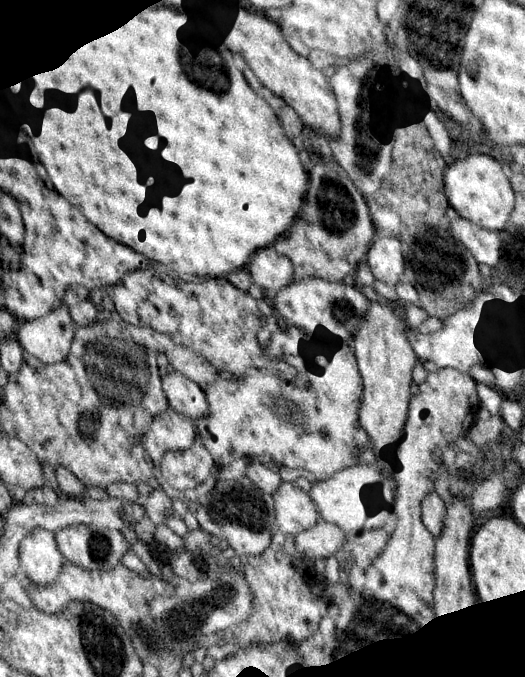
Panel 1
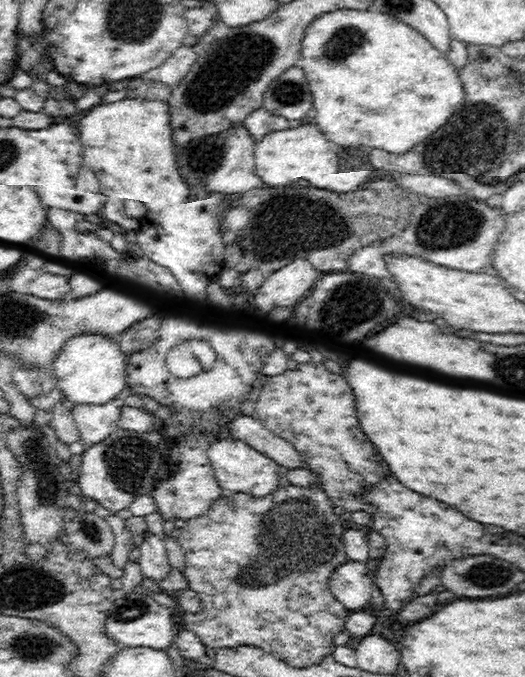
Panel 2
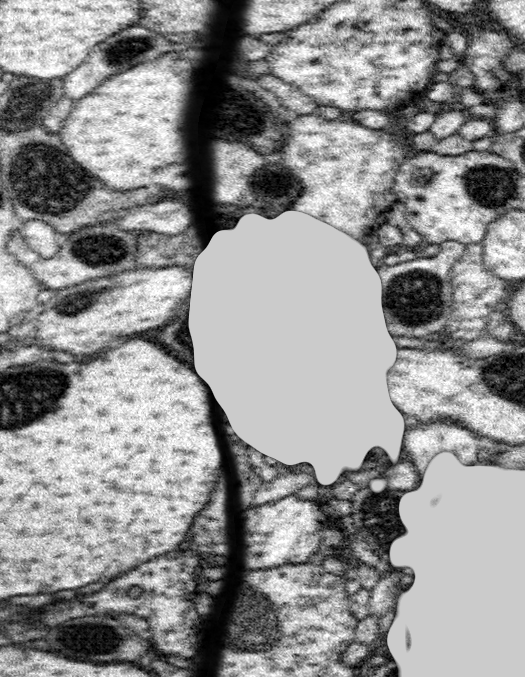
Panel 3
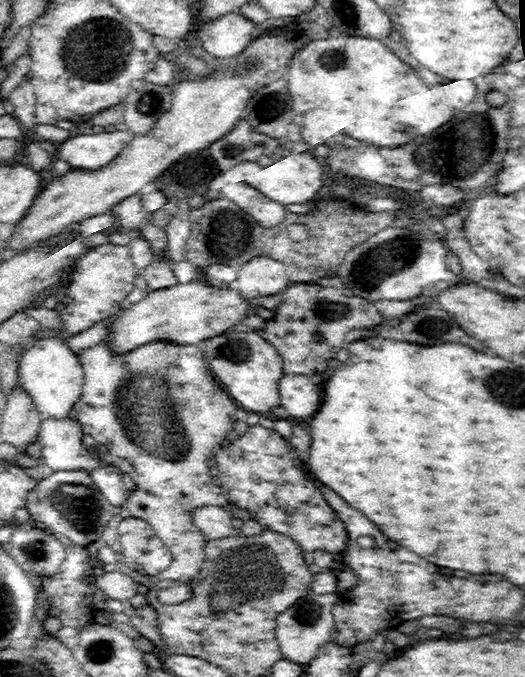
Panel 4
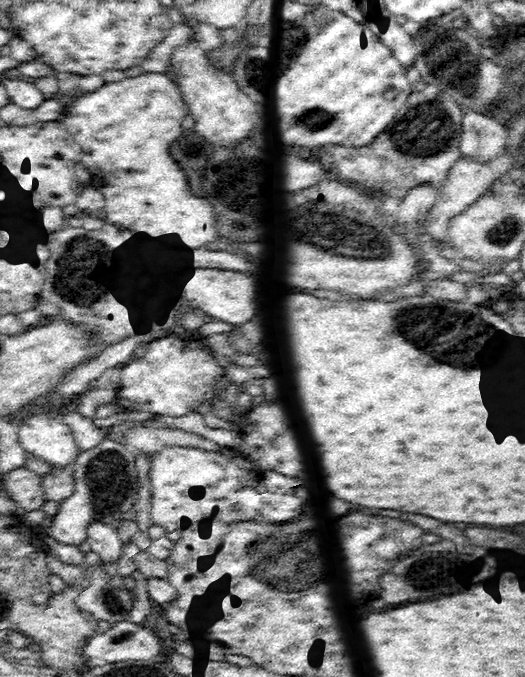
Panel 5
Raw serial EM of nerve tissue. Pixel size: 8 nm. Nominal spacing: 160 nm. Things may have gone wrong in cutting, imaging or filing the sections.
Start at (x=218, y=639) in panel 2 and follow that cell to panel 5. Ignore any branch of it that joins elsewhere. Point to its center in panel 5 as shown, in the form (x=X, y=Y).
(x=291, y=594)

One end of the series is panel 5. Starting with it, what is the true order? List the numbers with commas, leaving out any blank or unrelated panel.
5, 3, 2, 1, 4

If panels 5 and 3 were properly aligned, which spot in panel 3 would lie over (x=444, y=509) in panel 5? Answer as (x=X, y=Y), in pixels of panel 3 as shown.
(x=81, y=576)

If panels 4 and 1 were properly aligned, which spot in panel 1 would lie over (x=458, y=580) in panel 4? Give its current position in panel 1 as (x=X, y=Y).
(x=40, y=179)

